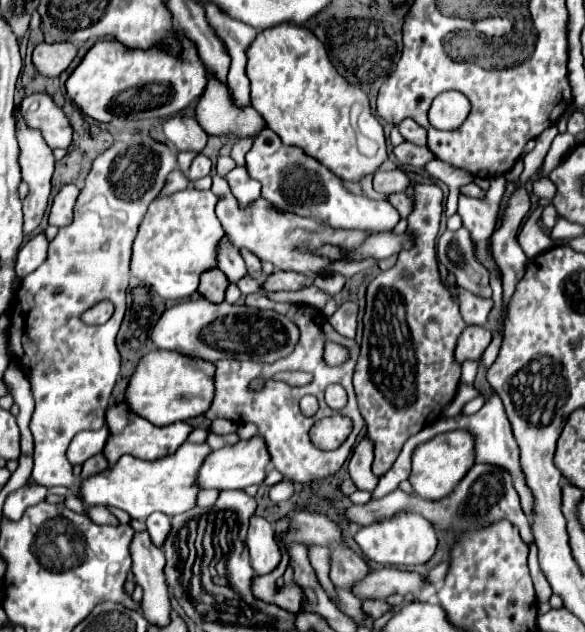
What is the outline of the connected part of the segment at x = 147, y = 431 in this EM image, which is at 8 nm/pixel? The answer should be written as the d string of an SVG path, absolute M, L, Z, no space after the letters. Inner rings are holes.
M124 403L108 407L106 423L110 427L110 437L108 437L108 443L104 447L104 455L106 455L110 465L114 465L126 453L130 453L138 459L146 459L146 461L154 461L154 459L172 455L186 441L186 437L194 429L192 425L188 425L184 421L182 423L172 423L172 425L166 425L166 427L156 427L150 421L146 421L146 419L138 417L136 413L132 413L130 409L126 409Z

